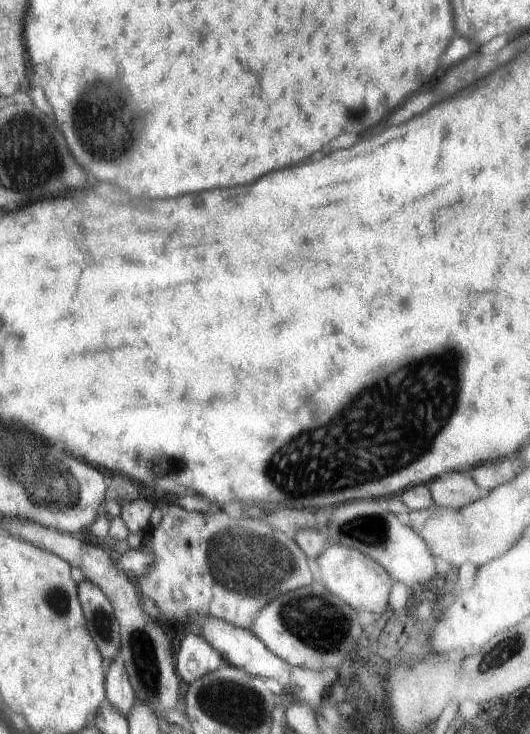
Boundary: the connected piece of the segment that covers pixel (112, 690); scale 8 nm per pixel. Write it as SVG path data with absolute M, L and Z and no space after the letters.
M119 660L115 662L109 670L107 676L107 704L113 706L117 712L121 712L125 718L131 718L131 712L135 704L139 702L137 692L131 684L131 674L125 668L125 662Z

